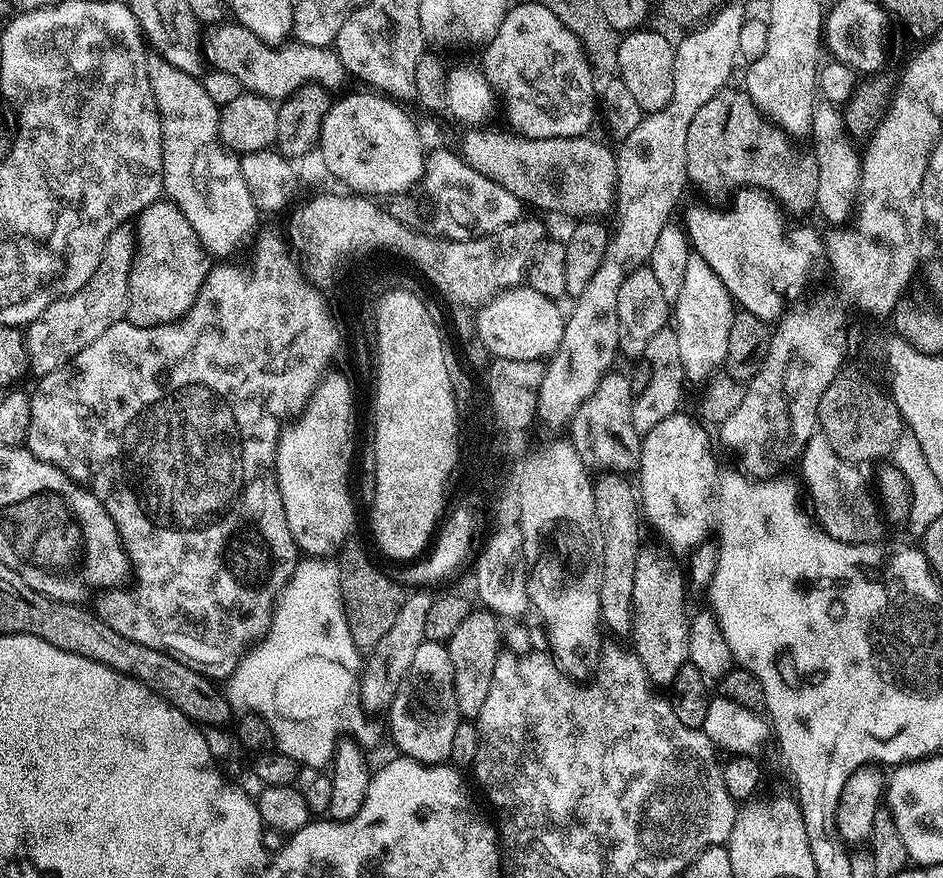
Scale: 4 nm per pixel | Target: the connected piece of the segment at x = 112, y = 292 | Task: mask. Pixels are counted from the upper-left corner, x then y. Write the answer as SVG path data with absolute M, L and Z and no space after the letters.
M121 226L110 234L102 250L102 258L84 285L69 296L56 298L23 329L24 351L28 353L28 366L33 377L39 378L71 362L102 330L121 319L128 298L128 275L132 258L136 255L136 238L133 229Z

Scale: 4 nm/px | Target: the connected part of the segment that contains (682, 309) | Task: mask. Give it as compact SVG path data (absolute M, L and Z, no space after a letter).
M689 255L686 278L682 278L682 290L678 290L678 298L674 301L674 327L684 375L691 383L693 380L697 386L703 385L723 365L726 346L730 343L730 322L736 311L732 295L722 286L722 278L714 274L701 256Z

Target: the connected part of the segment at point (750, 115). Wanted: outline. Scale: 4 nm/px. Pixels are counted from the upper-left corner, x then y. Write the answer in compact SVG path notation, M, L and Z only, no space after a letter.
M725 90L714 94L694 119L690 121L690 130L686 130L686 162L688 163L688 178L696 184L736 184L750 188L762 188L771 194L781 205L789 209L797 208L804 212L816 208L818 194L818 166L816 157L811 151L799 152L792 144L788 133L780 131L764 113L759 112L756 103L748 97L747 92Z

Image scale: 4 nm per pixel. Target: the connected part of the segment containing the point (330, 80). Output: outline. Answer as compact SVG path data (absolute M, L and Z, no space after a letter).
M221 22L209 27L205 32L208 33L204 36L203 59L207 63L209 60L212 63L209 65L215 71L230 74L240 84L244 92L253 92L255 96L279 102L288 99L289 96L295 96L297 92L307 89L309 86L325 90L324 88L340 88L344 84L344 64L340 61L341 53L331 47L315 48L295 42L285 42L279 46L264 44L254 34L250 34L243 26L235 22L229 22L229 24Z

